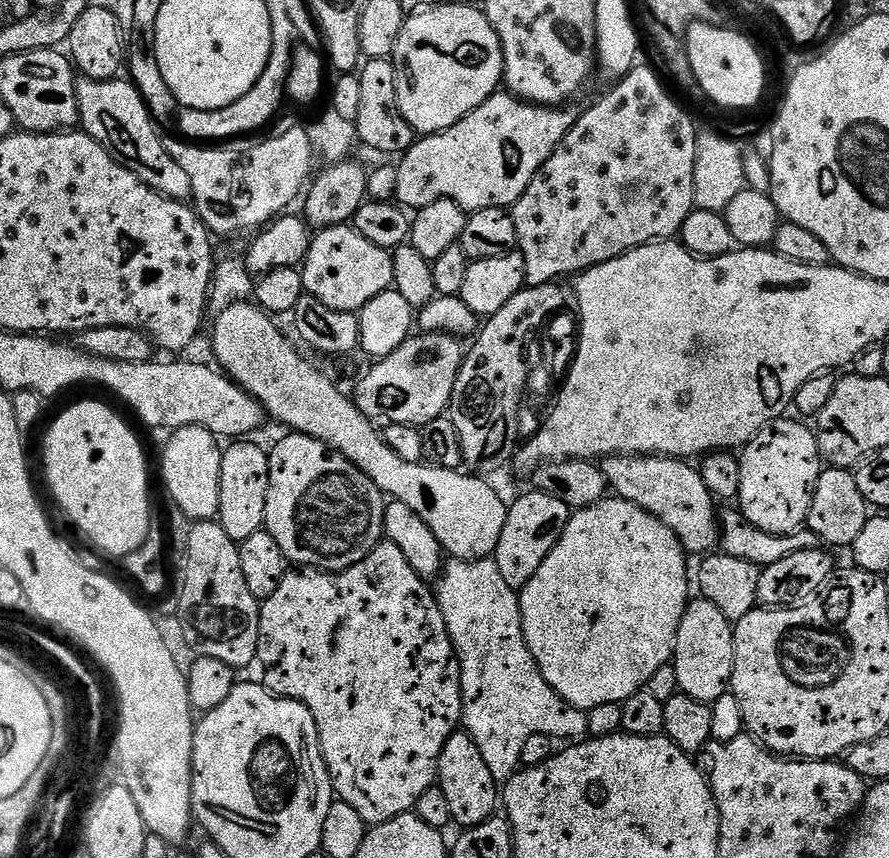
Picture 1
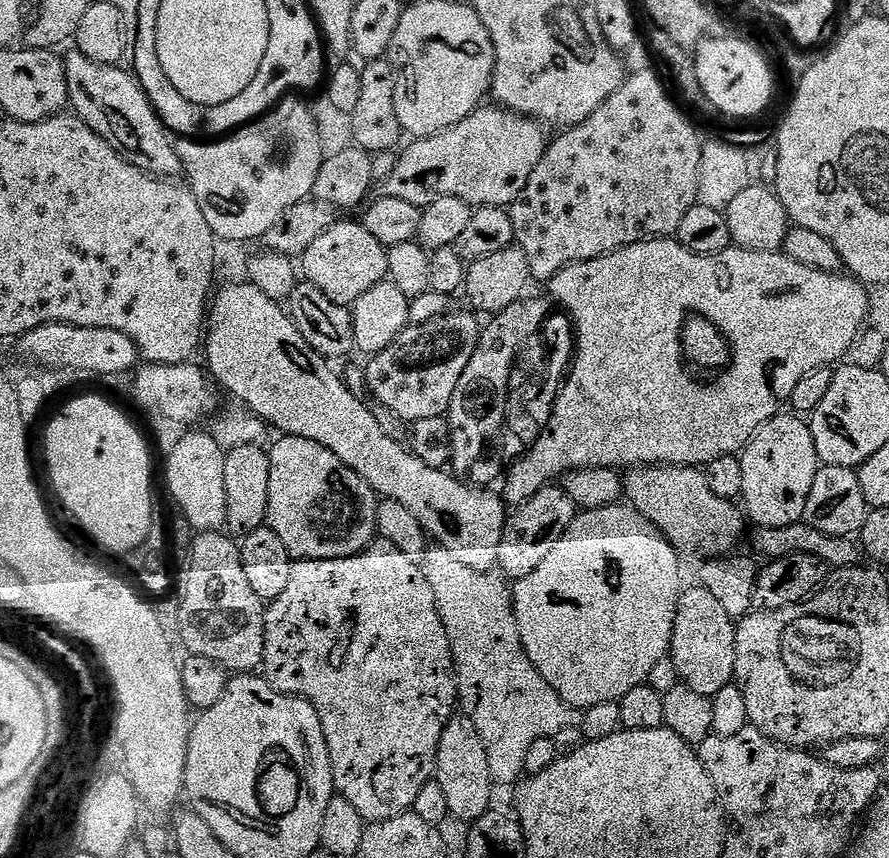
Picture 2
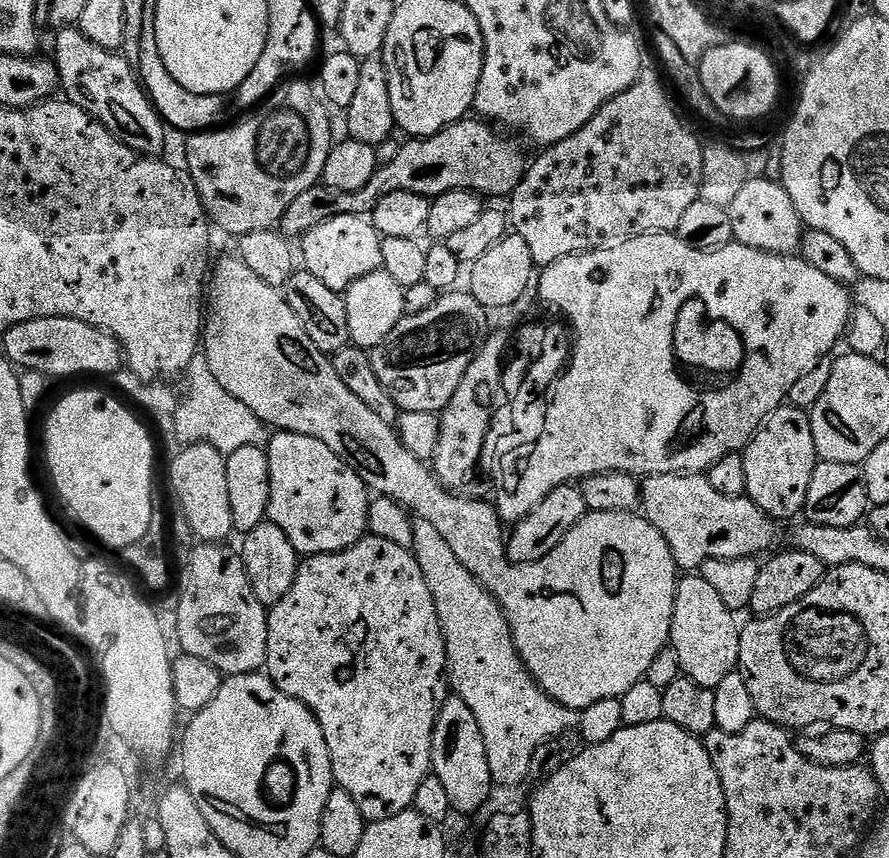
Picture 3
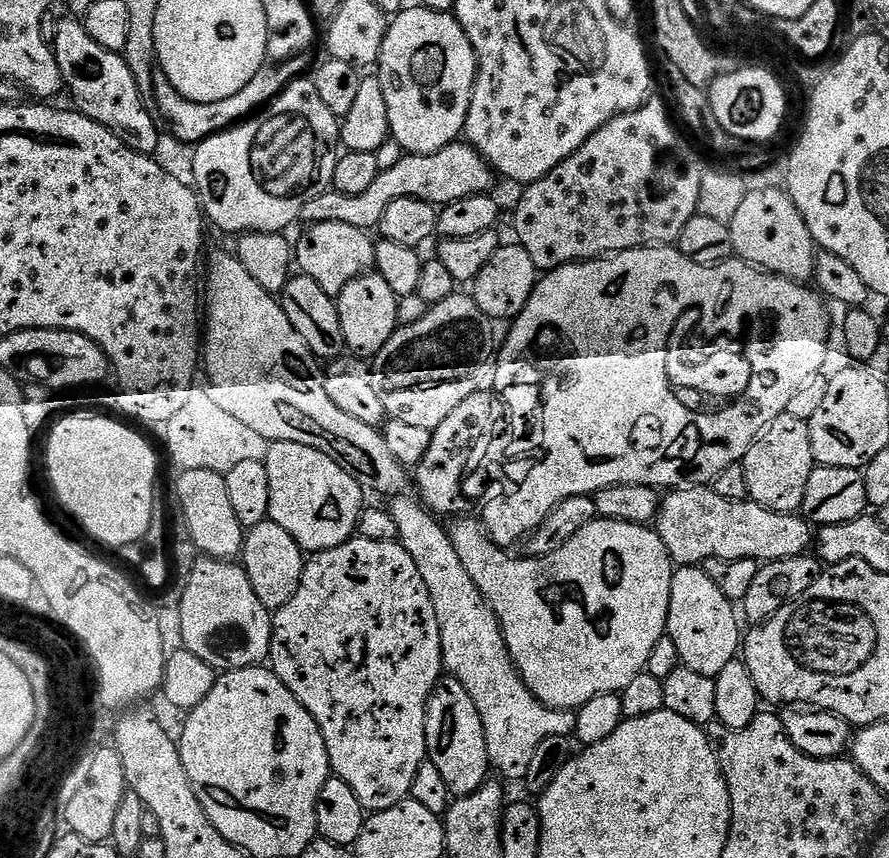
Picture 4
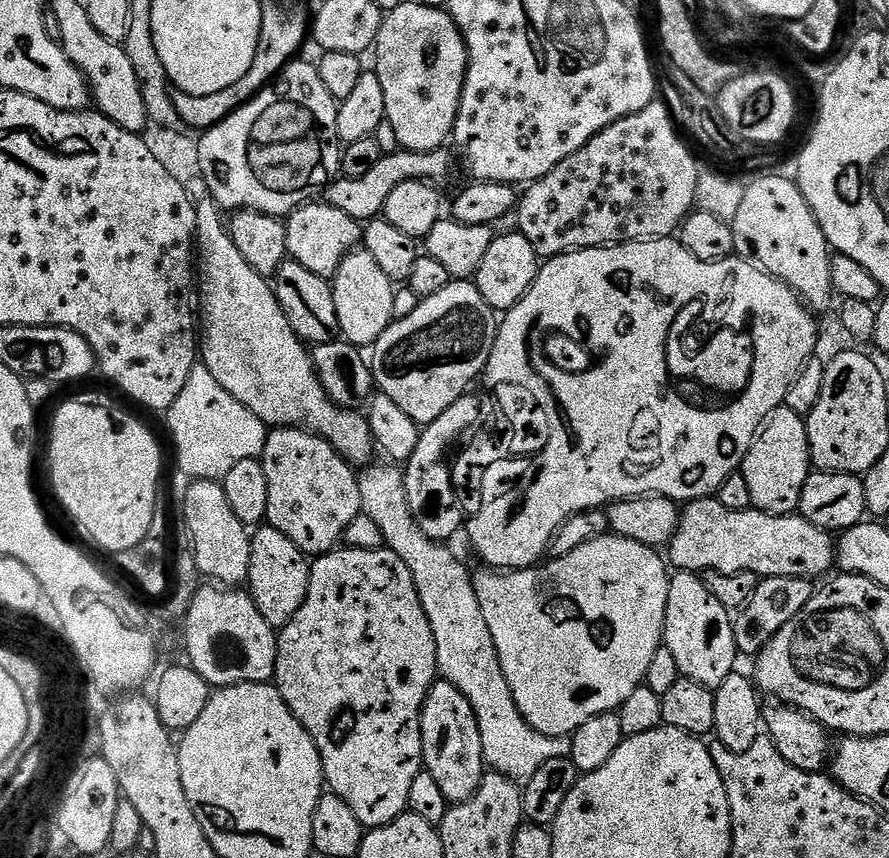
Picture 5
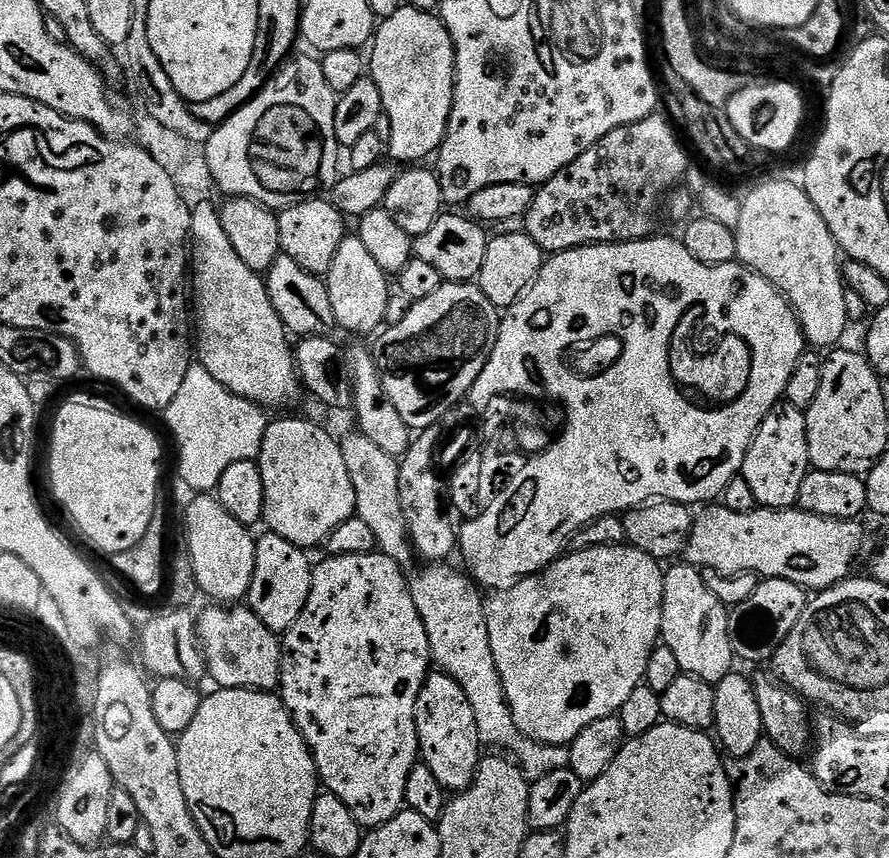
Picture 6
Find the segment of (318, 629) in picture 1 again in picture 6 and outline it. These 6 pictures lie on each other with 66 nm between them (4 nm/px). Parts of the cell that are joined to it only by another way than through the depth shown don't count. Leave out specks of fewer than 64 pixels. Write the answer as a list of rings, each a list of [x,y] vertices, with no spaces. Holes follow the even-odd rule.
[[[379,550],[368,552],[365,556],[358,554],[329,555],[327,559],[321,564],[317,563],[312,569],[312,585],[310,586],[310,598],[306,602],[306,610],[302,610],[298,622],[294,622],[294,626],[290,626],[290,630],[283,633],[278,695],[284,701],[288,713],[291,714],[296,729],[302,733],[304,741],[308,743],[308,749],[312,752],[316,763],[319,783],[323,787],[325,784],[328,787],[325,789],[331,795],[340,799],[347,808],[352,809],[354,818],[359,822],[361,829],[371,830],[379,828],[381,824],[397,816],[405,807],[406,784],[412,769],[418,763],[420,754],[420,743],[416,733],[416,703],[418,694],[424,685],[424,679],[428,676],[430,665],[433,663],[432,647],[426,638],[426,626],[418,614],[418,606],[414,606],[414,598],[408,588],[409,577],[397,560],[385,556]]]

